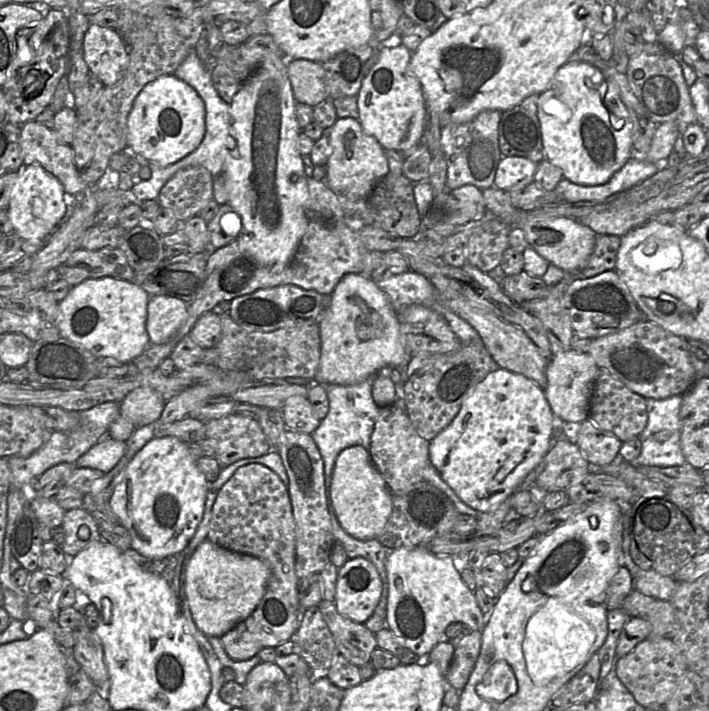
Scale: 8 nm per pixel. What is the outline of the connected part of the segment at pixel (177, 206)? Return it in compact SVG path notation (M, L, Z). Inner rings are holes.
M189 166L178 170L160 190L157 198L163 208L174 211L179 218L187 219L198 215L202 208L213 199L213 176L202 166Z

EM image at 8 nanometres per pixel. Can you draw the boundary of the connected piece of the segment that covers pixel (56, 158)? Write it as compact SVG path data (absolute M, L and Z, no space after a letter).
M34 120L26 122L20 128L20 147L23 166L41 165L46 171L59 179L66 193L80 196L89 188L89 185L78 174L71 145L65 143L53 129L49 129Z

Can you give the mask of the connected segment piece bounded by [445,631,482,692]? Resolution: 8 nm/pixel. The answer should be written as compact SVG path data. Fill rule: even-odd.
M470 631L462 641L455 646L453 660L445 676L447 685L458 692L462 691L475 667L481 651L480 631Z

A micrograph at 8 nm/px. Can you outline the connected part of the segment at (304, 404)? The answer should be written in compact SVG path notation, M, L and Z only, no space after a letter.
M296 395L286 399L280 412L287 429L296 432L311 435L320 424L311 403L304 396Z

